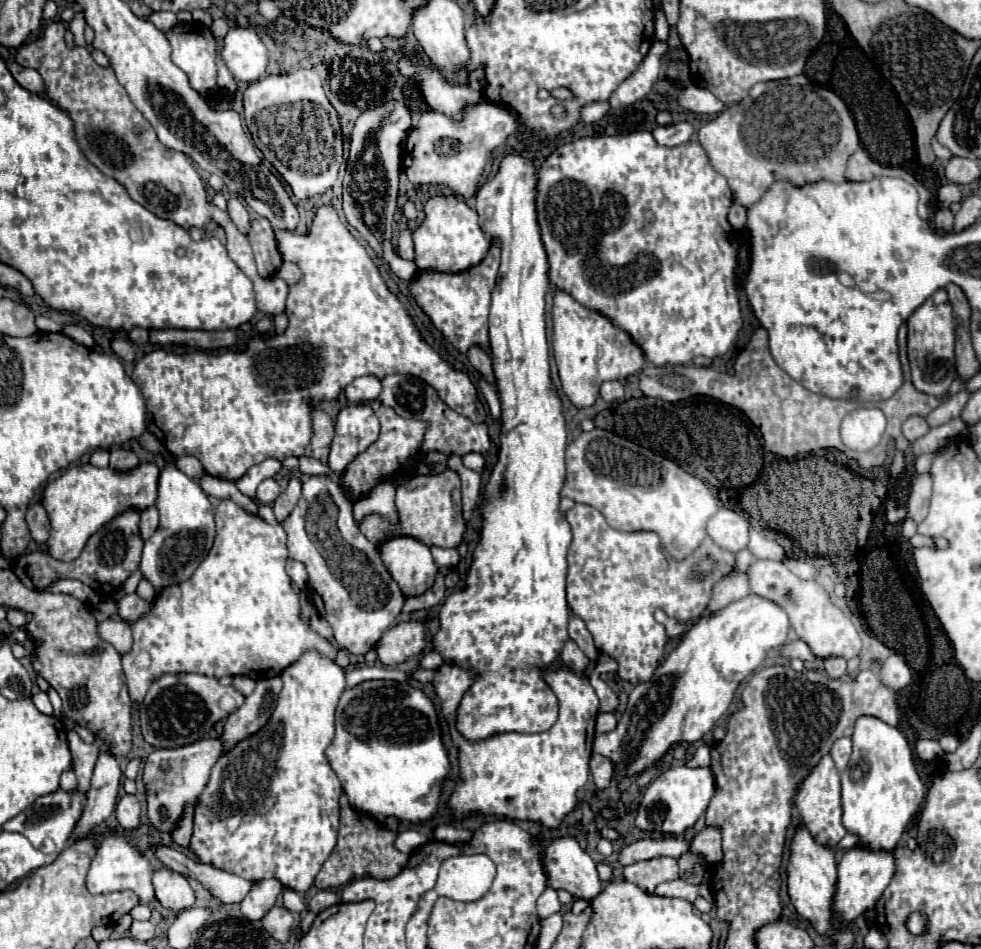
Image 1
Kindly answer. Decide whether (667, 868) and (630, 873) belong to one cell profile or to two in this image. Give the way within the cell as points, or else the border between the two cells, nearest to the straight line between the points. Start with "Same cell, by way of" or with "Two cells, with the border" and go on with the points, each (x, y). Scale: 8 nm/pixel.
Same cell, by way of (630, 871)

